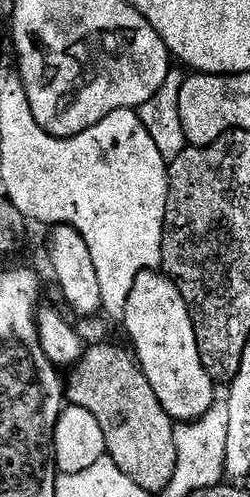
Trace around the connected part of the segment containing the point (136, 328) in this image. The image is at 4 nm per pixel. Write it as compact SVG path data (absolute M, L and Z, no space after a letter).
M157 269L141 271L127 297L123 316L125 331L133 342L137 364L151 383L159 405L174 421L192 423L214 404L215 380L203 369L195 341L195 329L187 305L168 275Z

